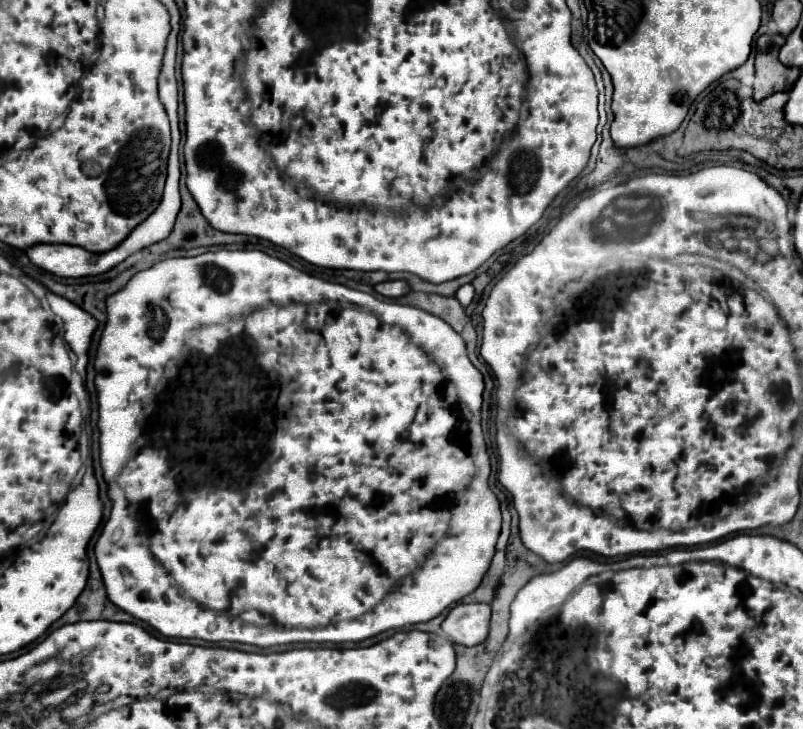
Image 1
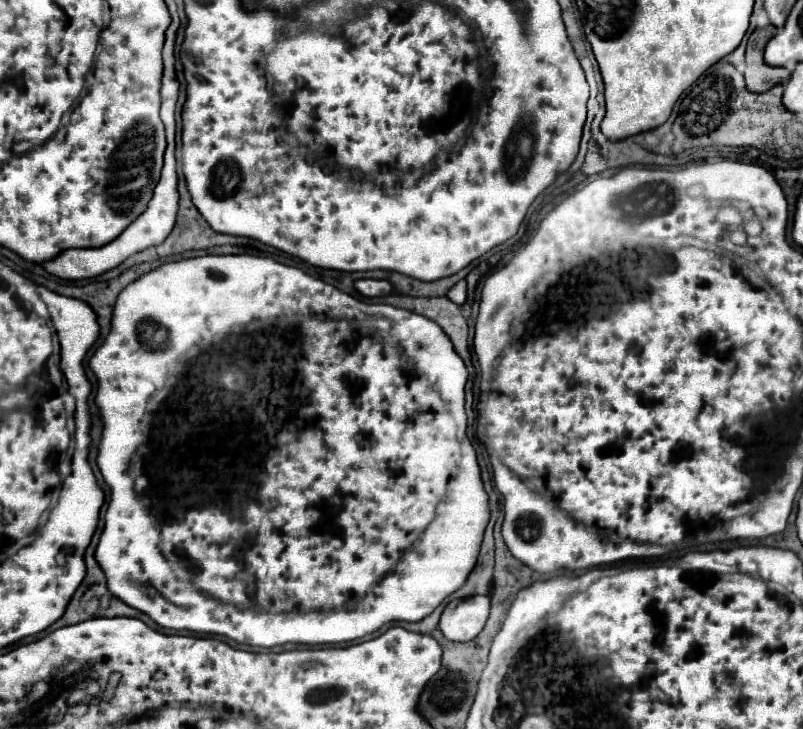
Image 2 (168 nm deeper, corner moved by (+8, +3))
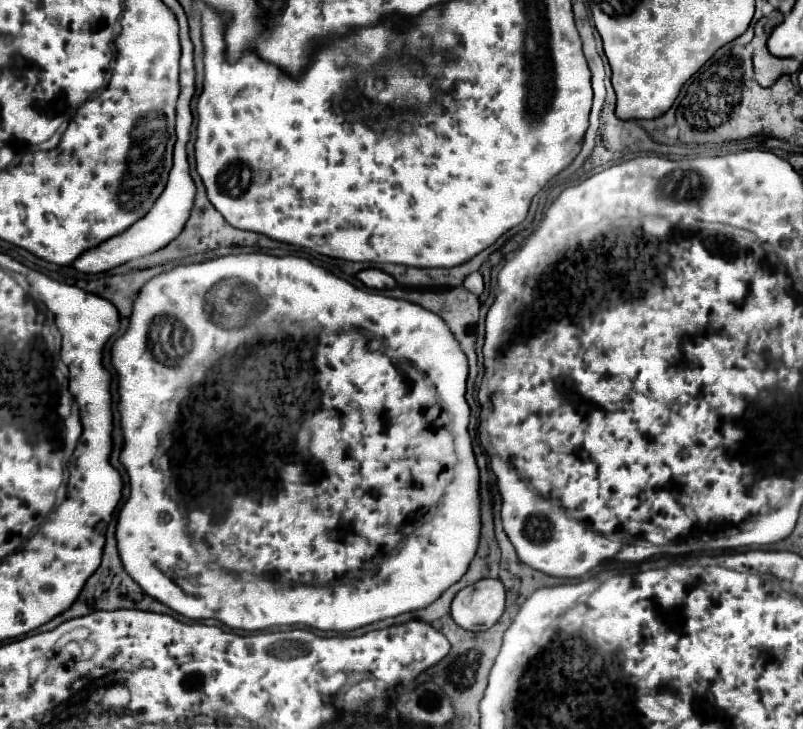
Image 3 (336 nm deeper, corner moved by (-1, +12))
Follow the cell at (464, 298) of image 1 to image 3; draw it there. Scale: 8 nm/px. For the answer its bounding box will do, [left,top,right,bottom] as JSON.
[463,271,483,295]

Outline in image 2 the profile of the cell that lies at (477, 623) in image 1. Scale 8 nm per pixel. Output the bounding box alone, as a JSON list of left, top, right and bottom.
[440,596,490,642]

